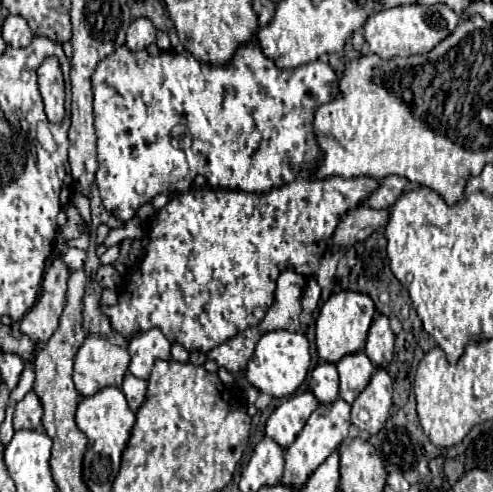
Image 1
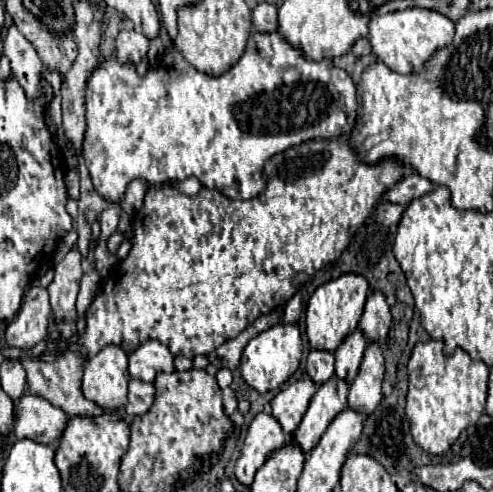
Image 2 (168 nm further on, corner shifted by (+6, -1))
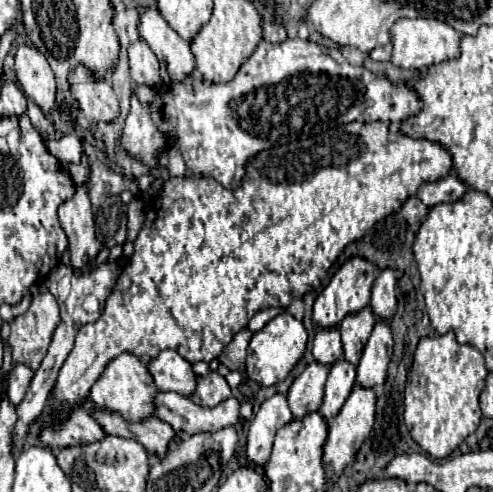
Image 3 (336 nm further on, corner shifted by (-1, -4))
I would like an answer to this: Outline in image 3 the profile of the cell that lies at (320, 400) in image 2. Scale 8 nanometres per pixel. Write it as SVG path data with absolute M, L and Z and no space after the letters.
M338 360L330 368L324 402L318 410L324 420L330 420L336 416L336 412L340 412L340 408L344 406L354 388L354 380L356 380L356 368L352 368L352 364L348 364L346 360Z

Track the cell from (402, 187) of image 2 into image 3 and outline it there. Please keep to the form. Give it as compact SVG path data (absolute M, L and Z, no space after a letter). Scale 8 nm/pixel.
M448 174L436 182L426 182L418 188L418 198L426 206L436 206L442 202L452 202L458 200L466 192L466 184L460 182L454 174Z

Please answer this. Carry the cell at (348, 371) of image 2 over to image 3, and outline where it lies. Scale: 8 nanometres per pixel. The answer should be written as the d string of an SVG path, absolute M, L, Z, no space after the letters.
M366 306L358 314L350 314L342 320L340 334L342 334L346 362L358 366L360 356L364 352L364 344L368 342L368 336L372 334L374 324L376 324L376 316L372 314L370 306Z

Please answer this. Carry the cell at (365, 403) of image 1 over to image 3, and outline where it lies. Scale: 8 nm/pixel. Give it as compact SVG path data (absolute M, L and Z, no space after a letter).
M380 322L374 326L368 344L362 352L360 364L356 368L356 384L360 388L382 386L386 380L388 364L392 358L392 334L388 322Z

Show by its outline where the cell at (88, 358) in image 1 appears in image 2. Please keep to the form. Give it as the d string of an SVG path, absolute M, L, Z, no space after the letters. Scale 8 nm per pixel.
M117 345L103 347L83 365L83 395L107 411L127 405L127 353Z

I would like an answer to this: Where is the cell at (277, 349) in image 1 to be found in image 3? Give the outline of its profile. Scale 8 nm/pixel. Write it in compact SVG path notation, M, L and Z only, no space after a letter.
M284 312L270 320L260 332L256 332L248 346L248 360L246 360L246 372L248 378L262 386L274 386L282 382L290 370L296 366L296 362L304 356L306 350L306 330L300 320L296 320L292 314Z

